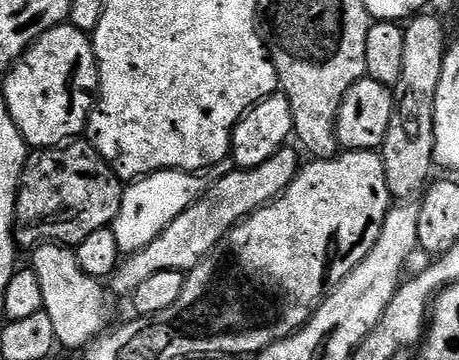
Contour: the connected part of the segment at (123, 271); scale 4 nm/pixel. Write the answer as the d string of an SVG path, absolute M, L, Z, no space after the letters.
M290 145L282 147L259 167L230 169L227 175L220 176L207 191L205 188L192 206L184 209L184 213L180 213L180 217L176 217L176 221L172 221L172 225L168 225L168 229L164 229L160 237L156 237L156 241L144 245L144 249L129 252L119 262L112 276L115 293L133 296L134 291L140 289L140 285L144 285L148 277L152 277L152 273L190 271L235 225L259 207L265 207L284 194L300 170L299 152L294 152L292 148Z

